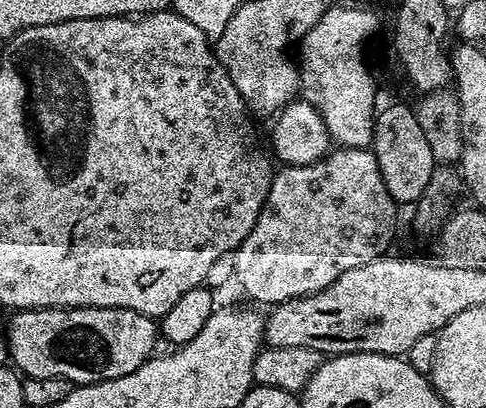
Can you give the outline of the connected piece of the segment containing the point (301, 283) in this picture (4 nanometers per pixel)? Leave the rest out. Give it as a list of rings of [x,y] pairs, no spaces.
[[[333,148],[318,162],[286,165],[274,173],[259,220],[235,251],[236,285],[245,289],[247,297],[268,304],[318,294],[343,272],[388,251],[397,210],[372,149]]]

